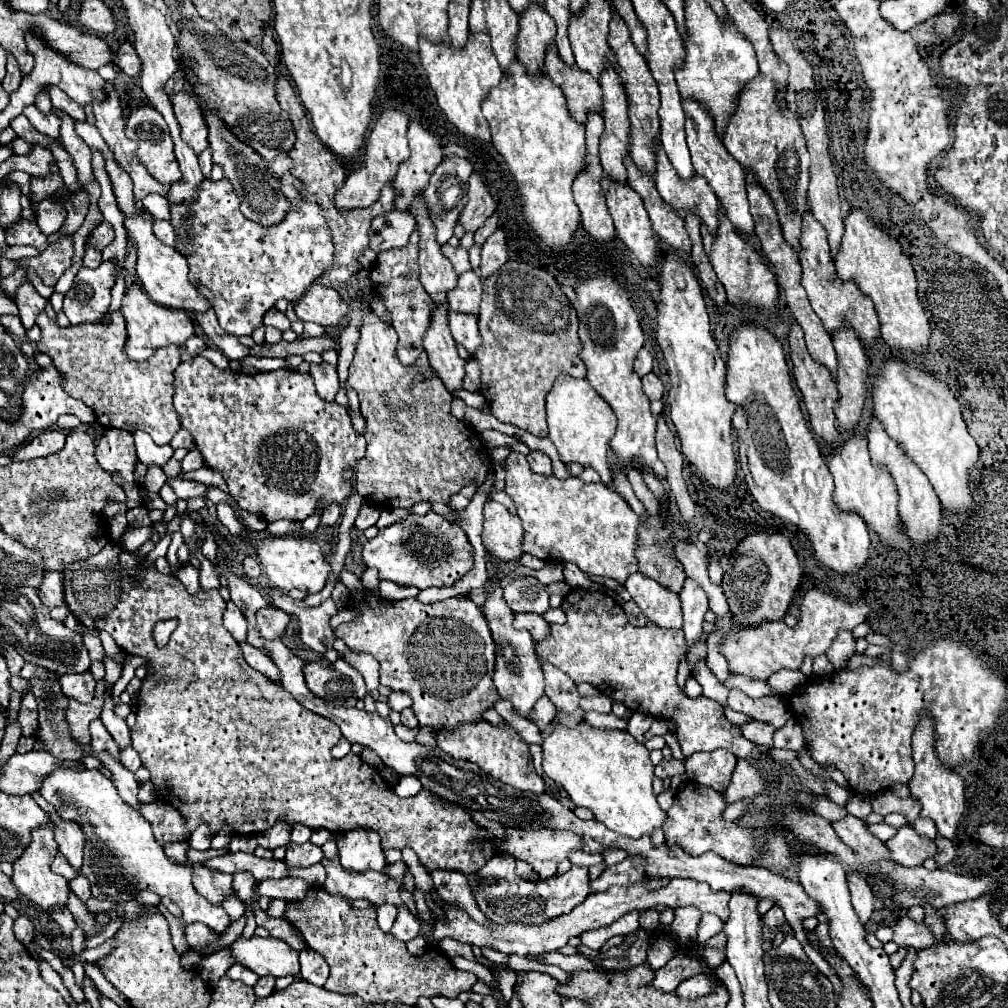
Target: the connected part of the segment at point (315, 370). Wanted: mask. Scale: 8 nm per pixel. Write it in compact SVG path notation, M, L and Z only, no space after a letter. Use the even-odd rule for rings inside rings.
M322 362L322 364L310 364L310 376L314 378L316 392L322 400L332 402L336 398L336 392L340 390L338 372L334 366Z

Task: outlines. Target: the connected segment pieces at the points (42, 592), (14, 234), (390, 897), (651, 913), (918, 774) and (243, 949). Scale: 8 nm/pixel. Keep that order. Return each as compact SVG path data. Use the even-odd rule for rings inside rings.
M46 572L44 582L38 588L38 596L44 606L66 606L64 602L64 588L62 588L62 574L60 572Z
M34 218L34 220L18 220L18 224L12 224L6 230L6 244L8 246L26 244L26 246L34 246L34 248L42 250L42 248L46 248L48 240L40 232L40 228L36 224L36 218Z
M338 856L332 860L322 858L322 864L326 868L326 882L324 888L330 894L342 894L346 898L366 898L372 904L402 904L400 900L400 888L394 880L384 876L382 872L346 872L338 864Z
M642 910L640 912L640 926L644 930L654 930L658 926L658 916L660 916L660 912L656 912L656 910Z
M922 712L922 720L918 722L918 728L914 730L912 752L914 752L912 758L914 758L916 770L908 784L910 794L922 802L920 816L932 818L938 826L938 832L946 836L948 840L952 840L956 834L958 820L962 818L962 812L964 812L964 782L958 772L940 764L936 756L936 748L934 748L934 718L928 712Z
M252 936L250 940L238 938L230 946L236 962L244 964L258 976L294 976L300 978L300 962L298 952L292 950L284 940L278 938L260 938Z

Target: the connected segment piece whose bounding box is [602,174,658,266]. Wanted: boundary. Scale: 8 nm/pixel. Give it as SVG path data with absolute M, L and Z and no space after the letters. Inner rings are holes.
M602 176L602 188L606 192L606 200L608 200L608 208L610 214L614 218L614 226L616 226L616 234L618 238L632 250L632 254L644 264L644 266L656 266L658 264L658 240L654 238L648 214L644 210L642 198L636 190L632 190L628 184L618 184L616 180L612 180L610 176Z

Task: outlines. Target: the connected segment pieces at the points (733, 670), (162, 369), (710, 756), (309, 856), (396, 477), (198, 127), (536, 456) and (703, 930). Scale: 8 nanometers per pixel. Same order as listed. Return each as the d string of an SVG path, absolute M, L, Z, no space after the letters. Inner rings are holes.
M810 590L806 592L800 604L800 620L794 630L780 620L780 622L766 622L754 630L730 632L720 642L720 654L728 660L730 674L742 674L752 680L766 680L780 668L798 670L806 656L824 654L830 648L832 640L836 638L838 630L854 630L868 616L870 608L866 604L846 602L844 598L838 598L832 592Z
M40 312L36 324L42 330L38 352L52 358L62 376L66 394L88 404L100 426L126 432L144 430L156 444L170 444L172 436L180 430L180 416L172 406L174 370L182 362L180 348L170 344L158 348L150 360L128 360L124 352L126 320L122 312L106 314L98 324L78 324L68 328L60 328L56 320L50 320L46 312Z
M726 750L716 752L696 752L686 758L686 774L692 782L714 788L716 792L726 792L738 758Z
M310 842L296 846L290 844L288 852L286 852L286 866L288 868L306 868L306 866L314 866L318 864L322 858L322 850Z
M370 308L364 310L362 336L360 342L356 344L356 354L350 364L350 376L348 376L348 384L360 396L360 412L366 420L366 432L364 432L366 456L358 460L354 480L356 480L356 492L380 508L410 508L418 502L430 502L434 512L450 520L452 516L452 508L448 506L450 496L460 492L472 480L478 480L478 484L482 484L486 480L492 458L486 446L482 448L482 440L474 432L474 428L466 426L464 422L460 422L450 414L452 394L446 390L446 386L438 378L422 380L422 374L428 368L430 364L424 352L416 364L410 366L400 364L396 358L394 328L382 322Z
M182 90L172 96L172 106L182 128L182 140L188 142L196 154L202 152L208 146L208 128L198 98L192 92Z
M530 452L528 454L528 464L536 474L552 476L552 462L544 452Z
M702 914L702 920L698 924L698 942L706 944L712 936L716 936L722 930L724 922L718 920L714 914Z

